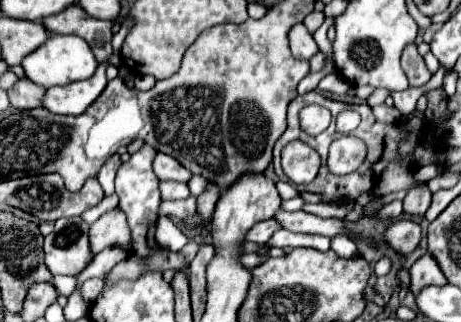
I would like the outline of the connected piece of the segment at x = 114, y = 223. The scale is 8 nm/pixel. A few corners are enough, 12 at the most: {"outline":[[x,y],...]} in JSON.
{"outline":[[113,208],[93,222],[89,240],[95,254],[111,244],[127,248],[129,226]]}

